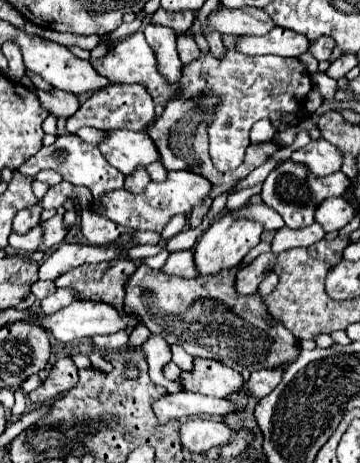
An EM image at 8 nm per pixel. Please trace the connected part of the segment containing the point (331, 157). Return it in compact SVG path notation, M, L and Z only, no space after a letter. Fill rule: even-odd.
M322 137L316 139L316 141L310 141L302 149L296 149L292 153L292 161L304 165L316 177L336 173L340 169L340 165L342 165L342 157L340 157L338 149L334 149L334 145L330 145Z

